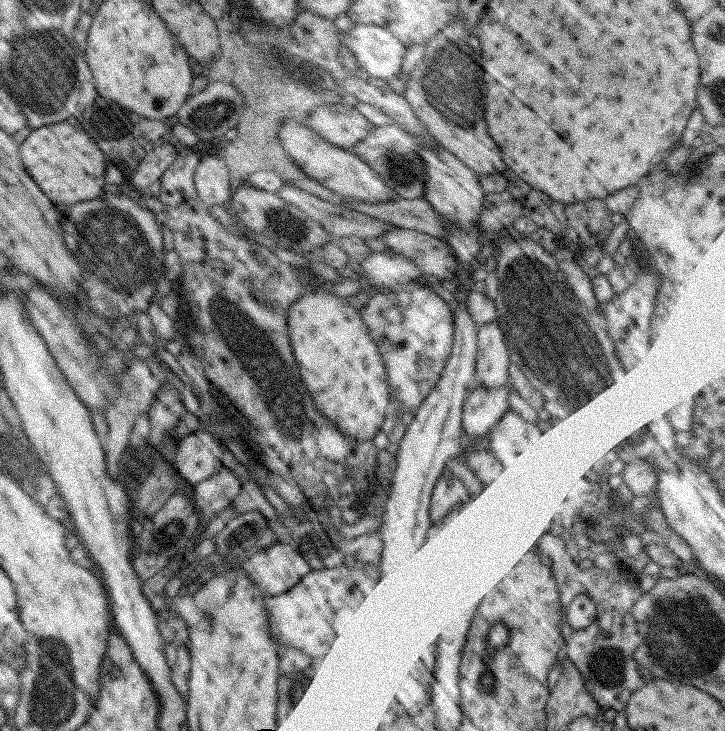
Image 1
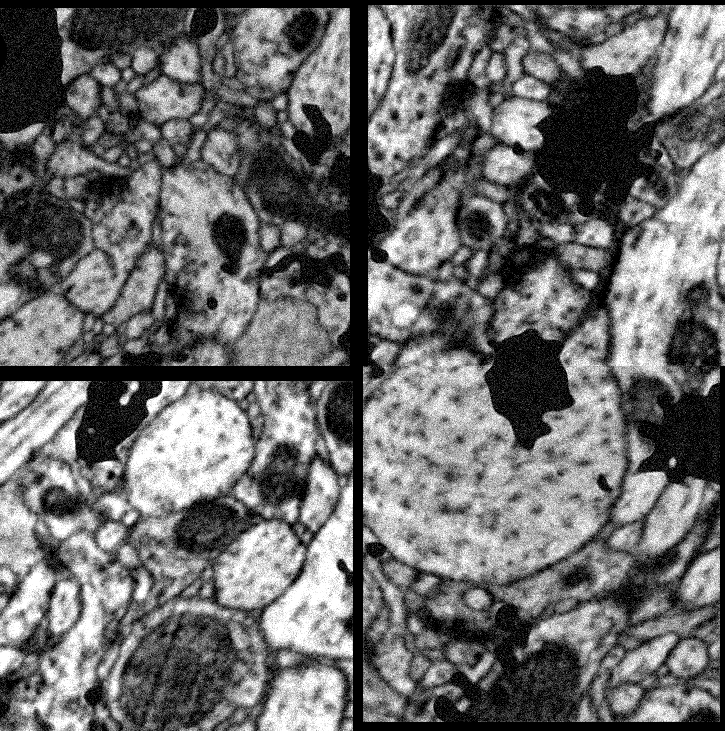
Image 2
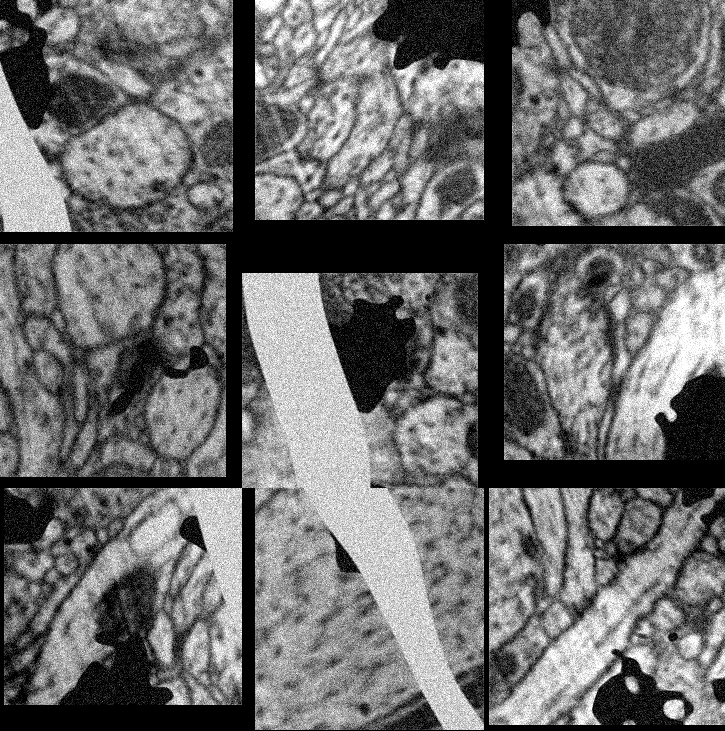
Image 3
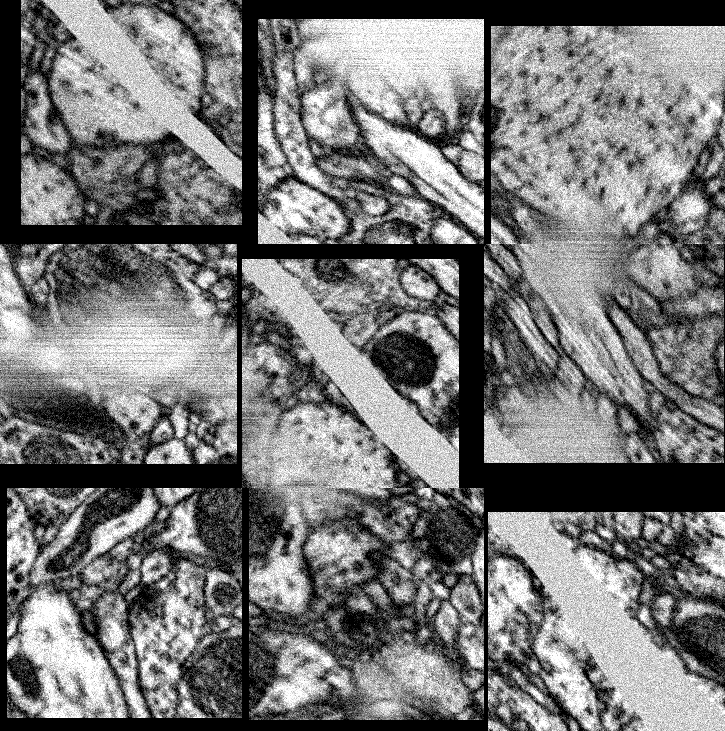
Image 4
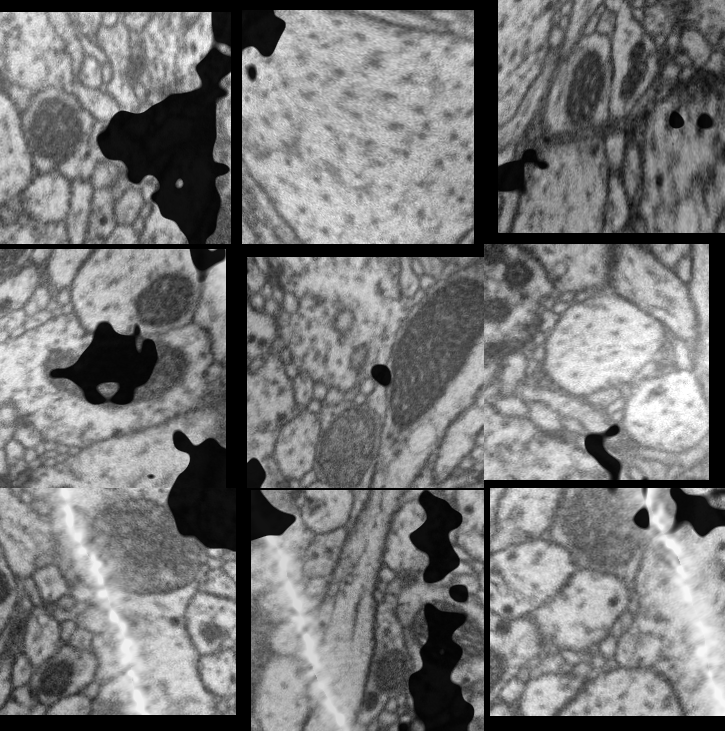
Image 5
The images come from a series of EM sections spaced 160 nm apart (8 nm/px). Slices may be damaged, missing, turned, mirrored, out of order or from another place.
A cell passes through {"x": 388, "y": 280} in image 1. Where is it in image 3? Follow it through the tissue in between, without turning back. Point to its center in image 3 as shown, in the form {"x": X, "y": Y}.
{"x": 57, "y": 25}

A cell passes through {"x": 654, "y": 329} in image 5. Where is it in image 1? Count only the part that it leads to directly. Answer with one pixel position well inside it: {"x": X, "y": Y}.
{"x": 133, "y": 58}

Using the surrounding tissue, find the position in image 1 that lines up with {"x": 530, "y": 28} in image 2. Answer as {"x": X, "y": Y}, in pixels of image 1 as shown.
{"x": 161, "y": 343}

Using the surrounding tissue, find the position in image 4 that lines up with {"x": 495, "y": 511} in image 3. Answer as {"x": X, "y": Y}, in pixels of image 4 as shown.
{"x": 532, "y": 64}

